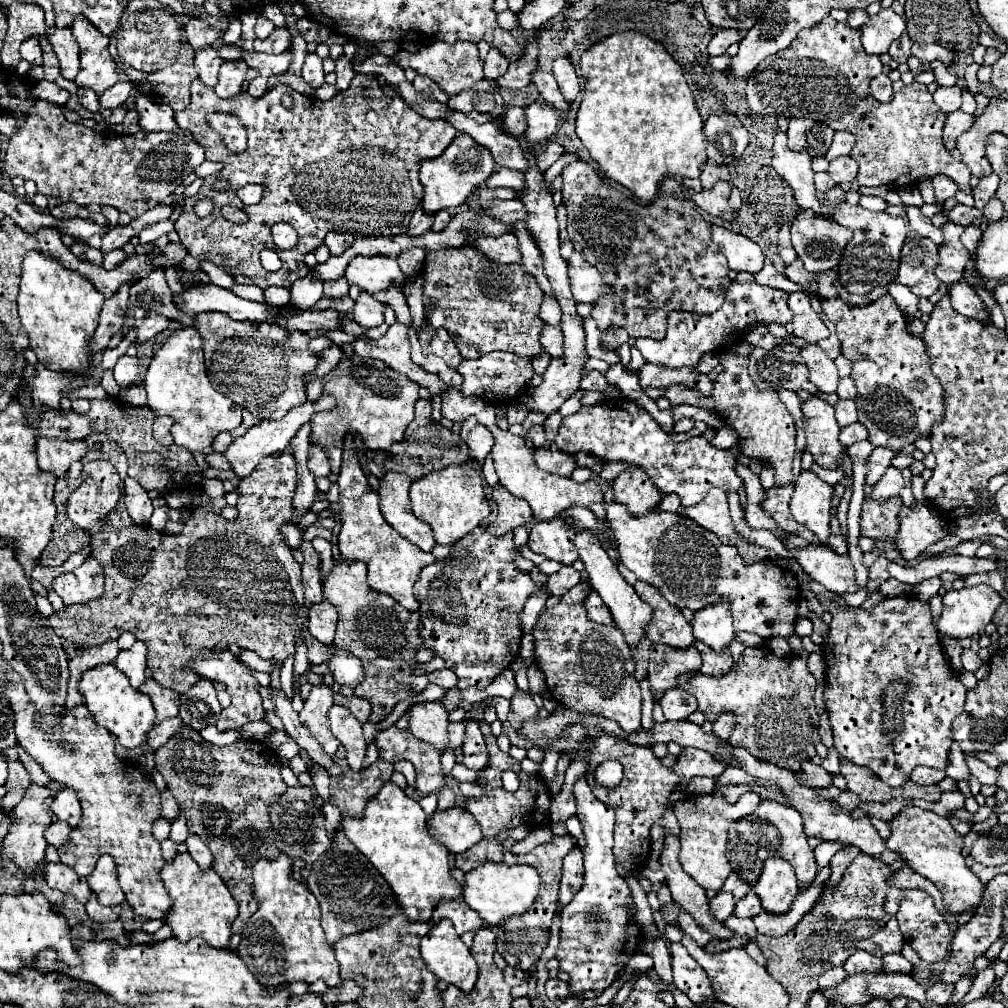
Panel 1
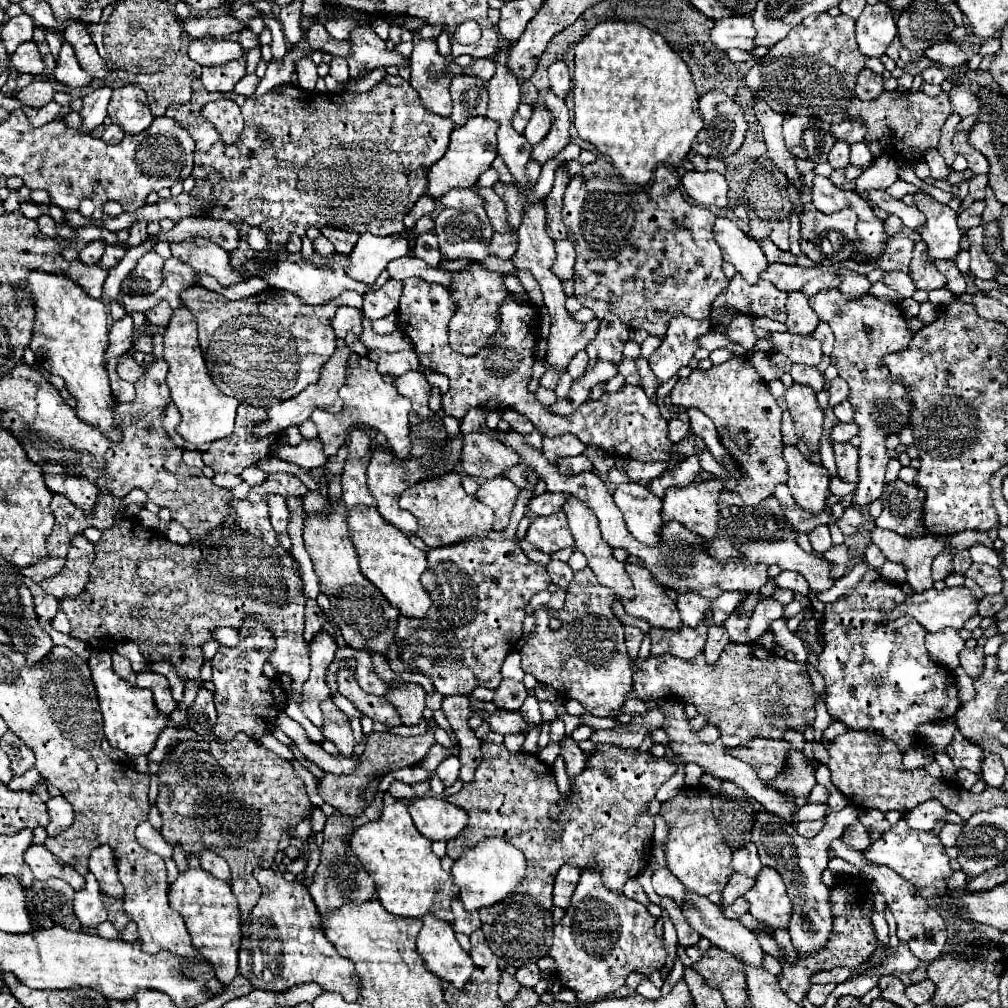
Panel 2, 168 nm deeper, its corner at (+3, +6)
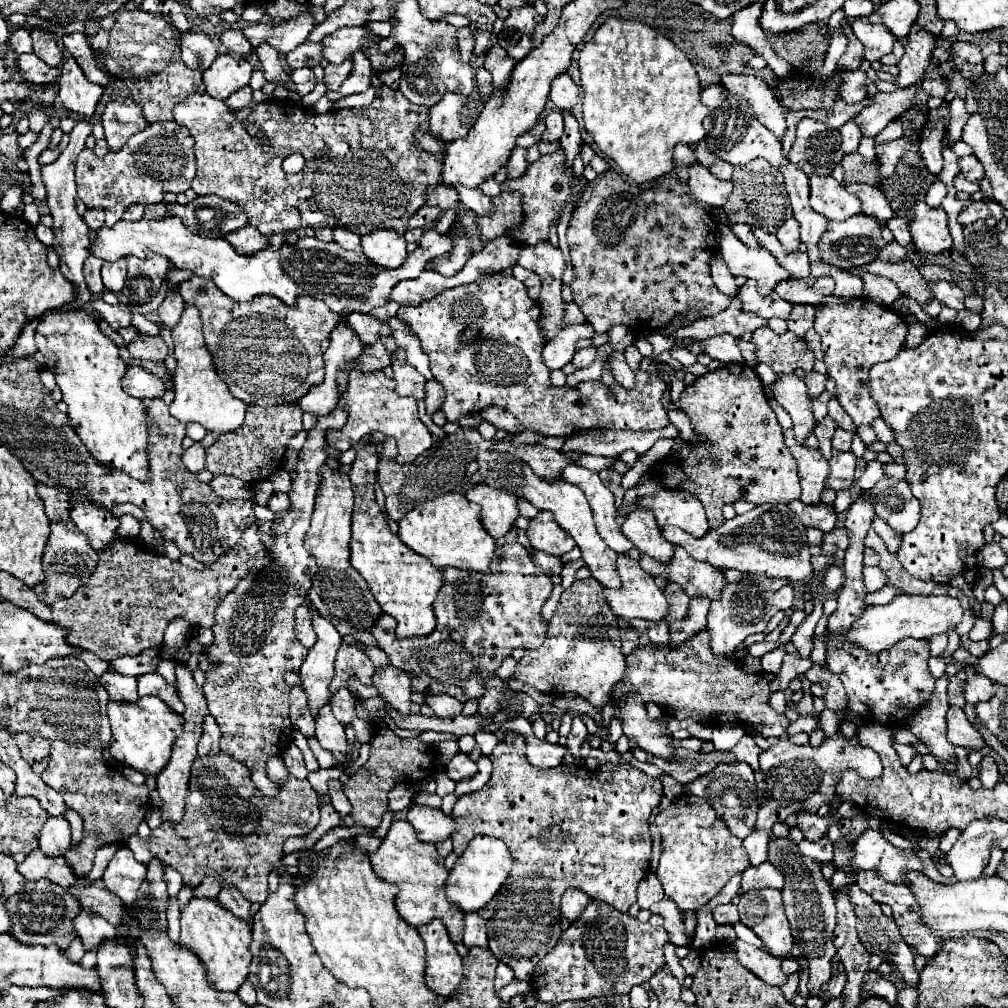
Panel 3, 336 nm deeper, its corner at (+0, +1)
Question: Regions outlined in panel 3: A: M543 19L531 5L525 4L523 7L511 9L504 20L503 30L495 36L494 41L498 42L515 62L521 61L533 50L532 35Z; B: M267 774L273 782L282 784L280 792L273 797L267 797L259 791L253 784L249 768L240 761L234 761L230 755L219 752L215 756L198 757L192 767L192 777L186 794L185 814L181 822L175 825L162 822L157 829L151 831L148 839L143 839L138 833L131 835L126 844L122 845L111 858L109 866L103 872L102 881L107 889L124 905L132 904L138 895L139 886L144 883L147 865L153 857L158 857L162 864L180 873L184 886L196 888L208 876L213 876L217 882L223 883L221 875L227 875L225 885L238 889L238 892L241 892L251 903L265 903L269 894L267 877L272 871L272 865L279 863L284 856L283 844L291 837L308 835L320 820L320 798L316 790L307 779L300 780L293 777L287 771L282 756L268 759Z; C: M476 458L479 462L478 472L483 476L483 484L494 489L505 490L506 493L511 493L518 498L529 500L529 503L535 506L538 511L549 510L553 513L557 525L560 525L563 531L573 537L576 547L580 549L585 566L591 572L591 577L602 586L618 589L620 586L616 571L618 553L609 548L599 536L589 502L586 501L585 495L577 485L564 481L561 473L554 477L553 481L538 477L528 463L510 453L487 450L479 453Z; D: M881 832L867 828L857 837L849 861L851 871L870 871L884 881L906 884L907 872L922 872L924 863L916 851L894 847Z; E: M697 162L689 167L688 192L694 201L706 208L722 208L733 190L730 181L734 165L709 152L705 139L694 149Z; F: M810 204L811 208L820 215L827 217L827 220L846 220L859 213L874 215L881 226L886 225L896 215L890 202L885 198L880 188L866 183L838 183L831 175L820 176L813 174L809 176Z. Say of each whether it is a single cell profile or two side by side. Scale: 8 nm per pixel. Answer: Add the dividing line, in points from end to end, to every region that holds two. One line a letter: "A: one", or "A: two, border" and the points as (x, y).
A: one
B: two, border (125, 845), (140, 862), (147, 864)
C: one
D: one
E: two, border (697, 162), (700, 162), (719, 178), (729, 180)
F: two, border (844, 184), (843, 186), (860, 201), (862, 211)

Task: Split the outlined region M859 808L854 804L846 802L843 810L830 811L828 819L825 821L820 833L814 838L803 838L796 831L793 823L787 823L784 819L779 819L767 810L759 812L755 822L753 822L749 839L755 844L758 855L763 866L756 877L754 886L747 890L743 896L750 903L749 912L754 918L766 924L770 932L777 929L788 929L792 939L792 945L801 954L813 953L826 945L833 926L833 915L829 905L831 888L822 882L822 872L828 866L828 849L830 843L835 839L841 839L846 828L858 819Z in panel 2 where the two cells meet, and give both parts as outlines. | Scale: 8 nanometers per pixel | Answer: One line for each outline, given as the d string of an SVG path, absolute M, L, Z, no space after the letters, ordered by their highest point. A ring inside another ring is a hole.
M846 802L843 810L830 811L820 833L814 838L803 838L793 823L779 819L767 810L759 812L753 822L749 839L755 844L762 866L771 866L784 879L784 885L793 901L793 912L787 929L792 945L801 954L813 953L826 945L833 926L833 915L829 905L831 888L822 882L822 872L828 866L828 849L835 839L841 839L846 828L858 819L859 808Z
M763 866L755 877L754 886L743 896L750 903L750 914L764 922L770 932L786 929L793 912L793 901L784 879L771 866Z

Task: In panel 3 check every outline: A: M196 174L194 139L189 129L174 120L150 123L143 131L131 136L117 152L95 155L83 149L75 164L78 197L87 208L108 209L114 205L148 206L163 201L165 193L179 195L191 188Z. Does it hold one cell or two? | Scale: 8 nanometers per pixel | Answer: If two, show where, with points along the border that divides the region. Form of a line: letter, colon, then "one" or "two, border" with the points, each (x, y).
A: one

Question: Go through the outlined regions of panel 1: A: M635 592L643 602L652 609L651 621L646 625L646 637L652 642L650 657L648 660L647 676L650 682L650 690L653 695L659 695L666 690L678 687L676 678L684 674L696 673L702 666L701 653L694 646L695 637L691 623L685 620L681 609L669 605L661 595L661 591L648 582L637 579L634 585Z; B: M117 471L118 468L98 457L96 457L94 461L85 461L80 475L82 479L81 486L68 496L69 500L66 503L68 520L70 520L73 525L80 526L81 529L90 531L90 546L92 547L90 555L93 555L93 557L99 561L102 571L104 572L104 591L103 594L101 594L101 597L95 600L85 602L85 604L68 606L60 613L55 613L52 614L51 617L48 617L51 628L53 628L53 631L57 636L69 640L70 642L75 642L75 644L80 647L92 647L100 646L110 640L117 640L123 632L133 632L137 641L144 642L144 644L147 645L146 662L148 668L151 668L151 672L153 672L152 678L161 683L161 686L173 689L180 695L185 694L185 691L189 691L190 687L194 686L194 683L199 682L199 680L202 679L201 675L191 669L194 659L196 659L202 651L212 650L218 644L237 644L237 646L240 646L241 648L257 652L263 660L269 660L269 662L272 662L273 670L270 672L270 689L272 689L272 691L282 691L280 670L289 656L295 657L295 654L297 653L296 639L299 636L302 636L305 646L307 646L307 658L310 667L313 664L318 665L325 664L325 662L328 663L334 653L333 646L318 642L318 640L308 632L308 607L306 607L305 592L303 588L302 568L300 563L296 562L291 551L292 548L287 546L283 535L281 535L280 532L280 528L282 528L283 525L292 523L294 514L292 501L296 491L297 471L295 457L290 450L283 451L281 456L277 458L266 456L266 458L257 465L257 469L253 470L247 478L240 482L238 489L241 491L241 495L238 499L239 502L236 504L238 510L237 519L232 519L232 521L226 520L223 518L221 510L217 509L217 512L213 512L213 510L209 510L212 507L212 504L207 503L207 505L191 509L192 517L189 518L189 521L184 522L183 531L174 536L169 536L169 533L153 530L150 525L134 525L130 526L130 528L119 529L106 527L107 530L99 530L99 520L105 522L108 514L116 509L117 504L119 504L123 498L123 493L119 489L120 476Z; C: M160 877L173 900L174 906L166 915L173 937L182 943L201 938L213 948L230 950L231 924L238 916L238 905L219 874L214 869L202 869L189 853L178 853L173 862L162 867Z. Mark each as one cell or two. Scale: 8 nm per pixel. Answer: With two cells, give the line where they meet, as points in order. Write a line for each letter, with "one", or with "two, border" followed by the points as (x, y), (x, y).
A: two, border (652, 643), (658, 642), (674, 648), (693, 645)
B: one
C: one

